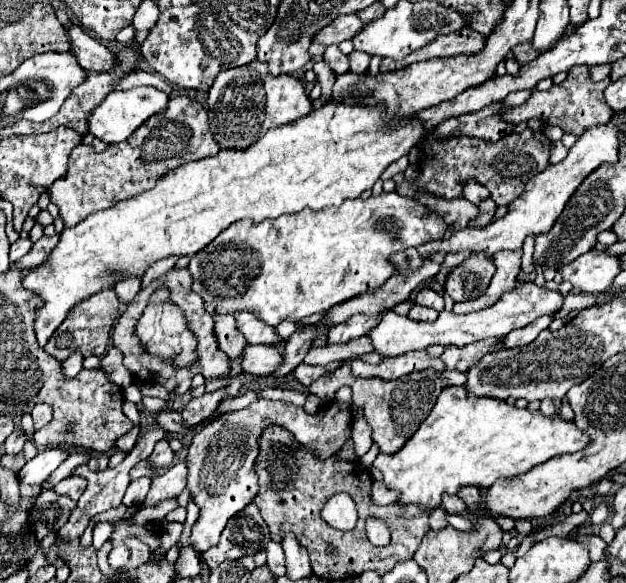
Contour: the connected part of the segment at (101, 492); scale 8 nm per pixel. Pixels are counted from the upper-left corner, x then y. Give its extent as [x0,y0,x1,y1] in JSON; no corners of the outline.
[46,429,166,563]

